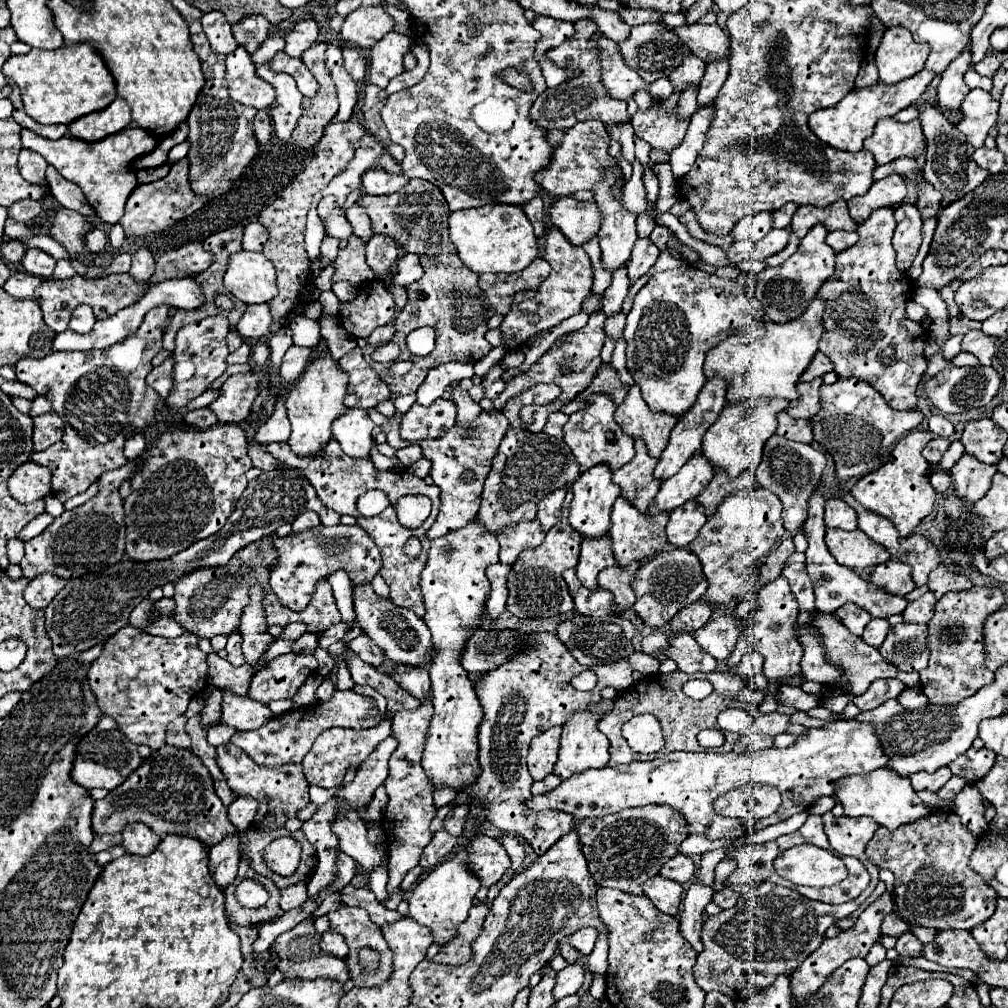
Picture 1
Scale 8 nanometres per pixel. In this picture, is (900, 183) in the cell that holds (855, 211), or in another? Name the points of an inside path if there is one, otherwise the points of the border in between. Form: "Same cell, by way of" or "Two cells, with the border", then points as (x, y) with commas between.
Same cell, by way of (901, 185)

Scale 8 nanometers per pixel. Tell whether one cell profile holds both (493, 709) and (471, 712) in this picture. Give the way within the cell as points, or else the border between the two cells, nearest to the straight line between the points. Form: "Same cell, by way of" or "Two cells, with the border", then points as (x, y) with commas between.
Two cells, with the border (463, 791), (466, 786), (476, 781), (480, 773), (477, 751), (478, 732), (483, 710), (475, 691), (475, 685)

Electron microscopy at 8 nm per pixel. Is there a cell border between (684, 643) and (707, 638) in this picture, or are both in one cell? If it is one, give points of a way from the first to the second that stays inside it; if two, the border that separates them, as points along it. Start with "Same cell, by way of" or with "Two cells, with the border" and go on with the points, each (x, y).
Two cells, with the border (694, 635), (696, 642), (698, 642), (698, 644), (706, 652), (708, 652), (708, 654), (711, 654), (717, 661), (719, 661), (721, 665)

